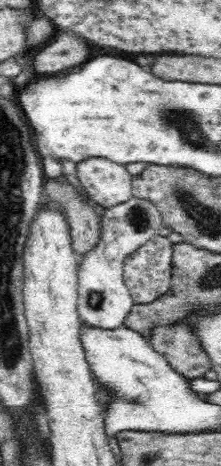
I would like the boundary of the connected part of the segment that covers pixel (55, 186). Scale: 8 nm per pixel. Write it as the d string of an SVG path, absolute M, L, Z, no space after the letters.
M65 176L46 179L43 193L51 201L57 201L63 207L70 226L72 249L82 257L99 240L99 215L88 202L82 200L79 192L66 180Z

